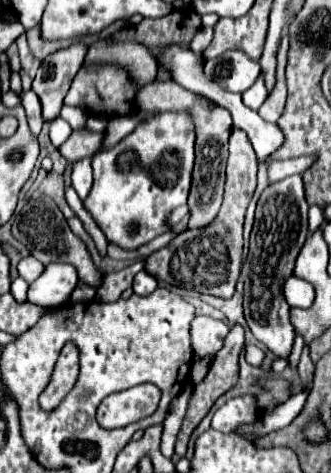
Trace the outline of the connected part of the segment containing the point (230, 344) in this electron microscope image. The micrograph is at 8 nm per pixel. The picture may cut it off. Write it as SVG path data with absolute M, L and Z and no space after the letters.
M239 325L231 327L229 335L225 337L225 345L215 353L215 359L213 359L213 363L211 363L211 367L209 367L207 377L195 387L195 391L193 391L193 395L191 395L191 399L189 399L187 417L185 417L185 421L183 421L183 427L181 427L181 431L179 431L179 435L177 435L177 443L175 443L175 453L177 453L179 457L185 457L187 443L189 443L189 437L191 437L193 429L195 429L195 427L199 425L199 421L209 413L209 409L213 407L213 403L237 383L237 379L239 379L237 359L239 359L239 353L241 353L241 349L243 349L243 341L245 341L245 339L243 339L243 329L241 329Z

